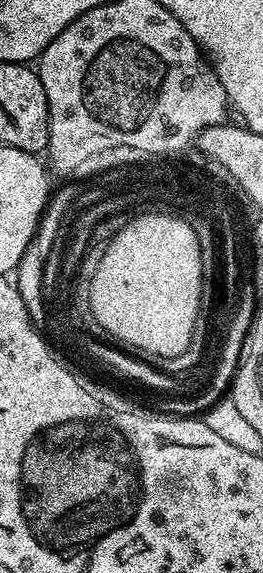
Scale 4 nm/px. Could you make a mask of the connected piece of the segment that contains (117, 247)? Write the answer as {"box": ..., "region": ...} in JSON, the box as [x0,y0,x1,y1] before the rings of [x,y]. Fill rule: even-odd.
{"box":[89,213,201,361],"region":[[[141,213],[138,219],[130,218],[128,223],[106,247],[103,259],[96,270],[94,279],[90,282],[90,305],[89,311],[92,318],[97,318],[97,323],[109,335],[114,335],[117,339],[122,339],[125,343],[130,343],[133,349],[137,351],[146,350],[147,353],[153,353],[162,360],[168,361],[177,354],[183,354],[187,349],[188,343],[191,341],[192,331],[197,323],[197,315],[200,311],[200,291],[201,291],[201,271],[198,267],[198,248],[197,236],[198,231],[193,229],[191,225],[177,215],[165,215],[154,213]]]}

